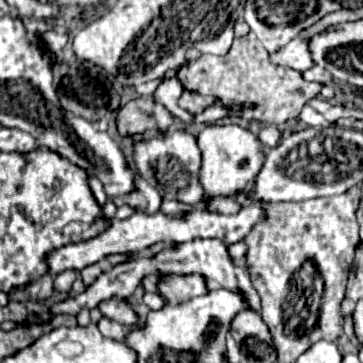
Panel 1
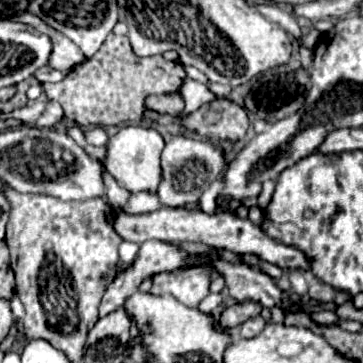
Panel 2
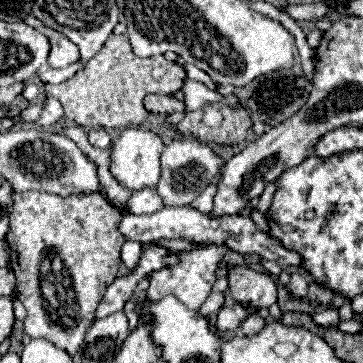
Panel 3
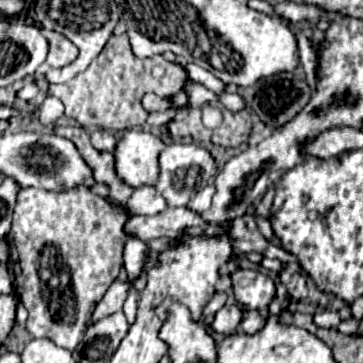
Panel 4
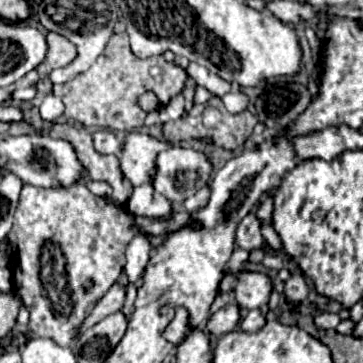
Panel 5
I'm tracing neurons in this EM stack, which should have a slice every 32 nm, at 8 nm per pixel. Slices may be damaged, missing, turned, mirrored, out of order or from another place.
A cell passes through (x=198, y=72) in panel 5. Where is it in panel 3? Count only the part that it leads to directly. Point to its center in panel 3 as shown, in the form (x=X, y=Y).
(x=196, y=74)

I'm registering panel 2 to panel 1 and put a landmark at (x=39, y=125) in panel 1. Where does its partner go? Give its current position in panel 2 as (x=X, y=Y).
(x=323, y=125)

